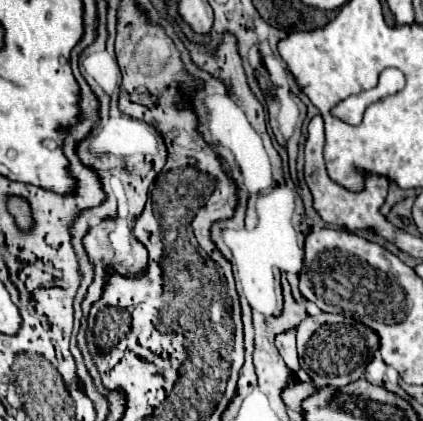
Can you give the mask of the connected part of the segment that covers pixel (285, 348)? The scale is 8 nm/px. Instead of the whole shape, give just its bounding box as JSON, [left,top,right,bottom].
[275,332,299,370]

